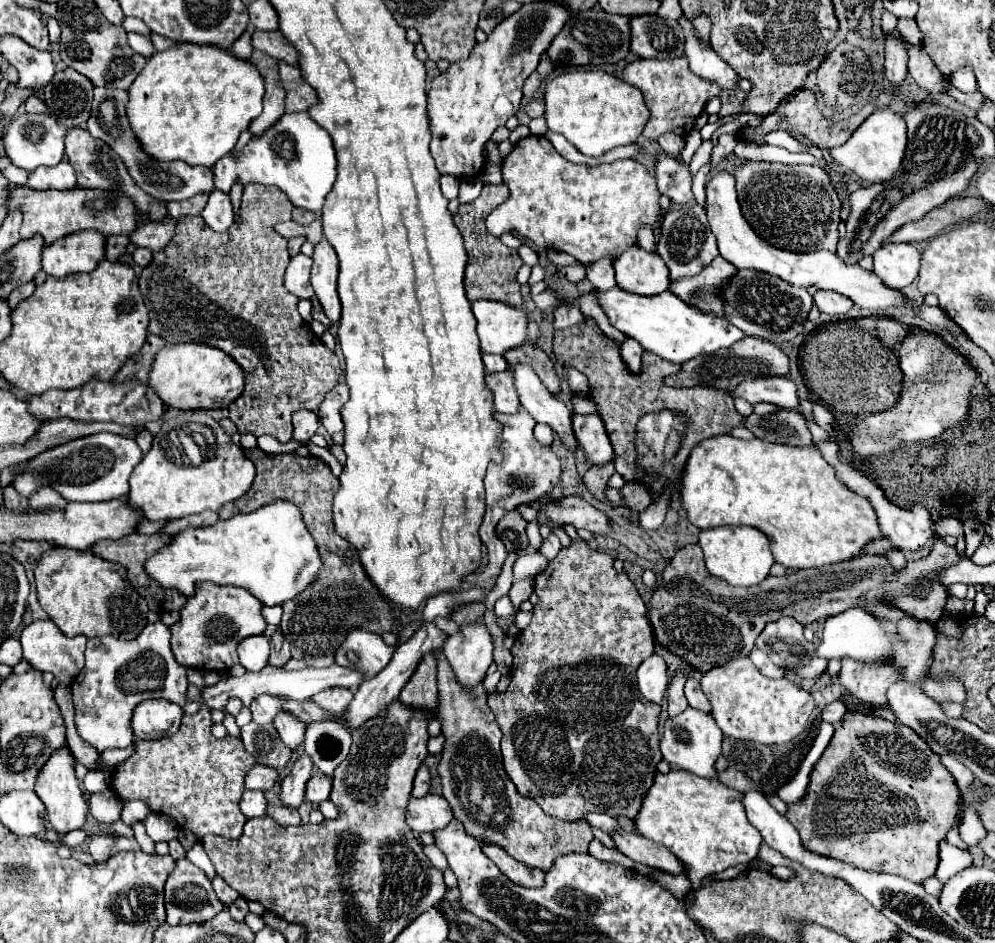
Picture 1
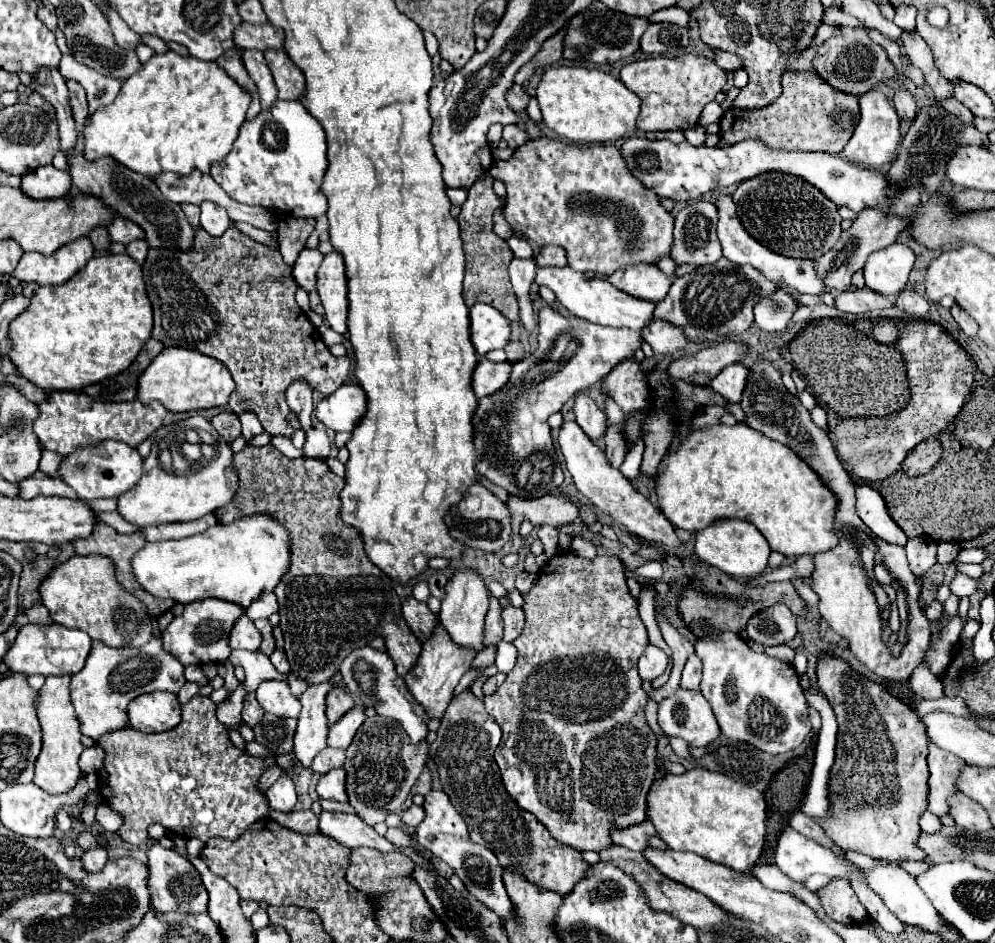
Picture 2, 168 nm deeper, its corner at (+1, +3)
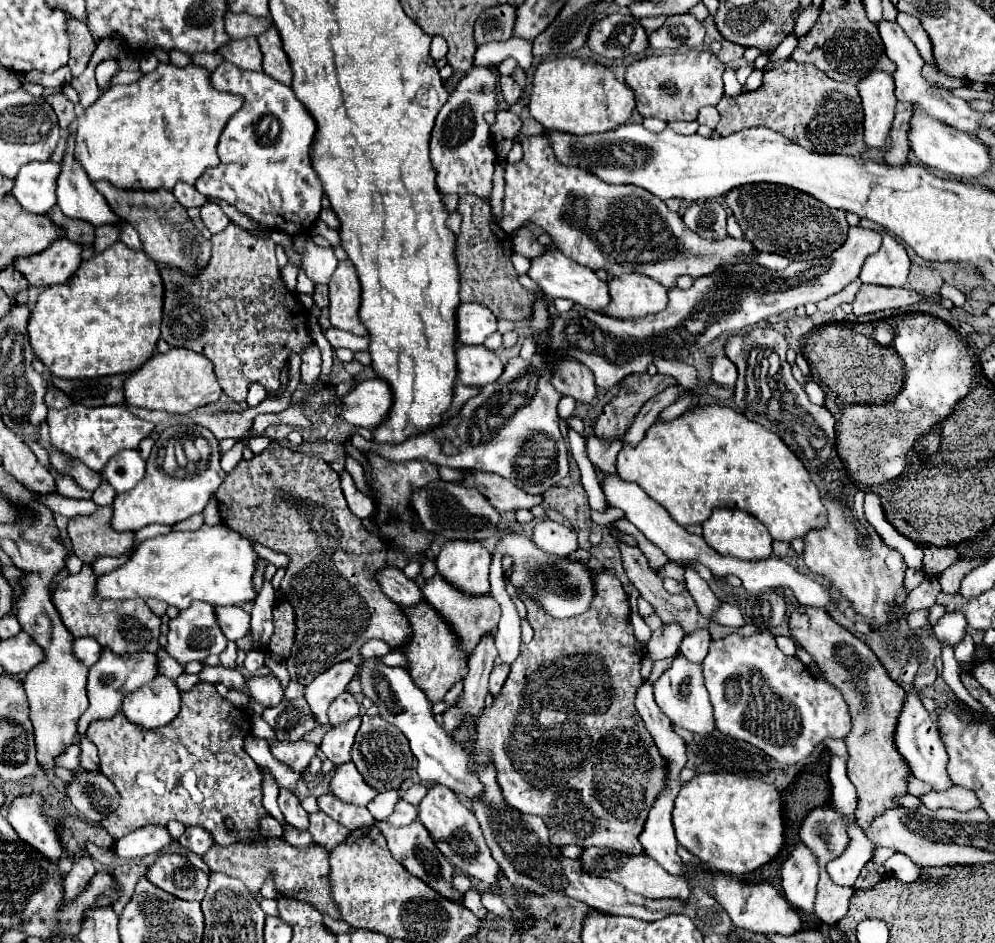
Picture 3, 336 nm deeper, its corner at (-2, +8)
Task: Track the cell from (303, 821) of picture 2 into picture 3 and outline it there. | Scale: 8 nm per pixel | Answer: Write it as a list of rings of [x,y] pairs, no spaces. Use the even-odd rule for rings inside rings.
[[[319,811],[309,815],[309,833],[319,847],[333,851],[349,835],[349,829],[339,825],[335,819],[325,815],[323,811]]]

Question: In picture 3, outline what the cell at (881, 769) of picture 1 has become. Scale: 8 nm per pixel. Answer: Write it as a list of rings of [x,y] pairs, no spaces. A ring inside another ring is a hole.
[[[801,605],[789,615],[789,631],[791,637],[817,661],[825,681],[843,693],[851,709],[853,729],[845,739],[849,749],[847,773],[857,787],[857,823],[867,829],[867,823],[887,811],[887,807],[897,807],[893,795],[907,793],[909,769],[899,751],[895,751],[895,741],[891,739],[895,719],[905,701],[905,689],[887,675],[875,653],[861,639],[841,627],[825,609]]]

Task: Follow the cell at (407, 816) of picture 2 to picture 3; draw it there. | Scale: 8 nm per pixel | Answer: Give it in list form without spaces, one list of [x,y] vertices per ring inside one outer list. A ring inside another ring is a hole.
[[[399,799],[397,805],[395,805],[395,811],[387,817],[387,823],[389,825],[395,825],[395,827],[403,827],[403,825],[409,825],[417,819],[417,807]]]

